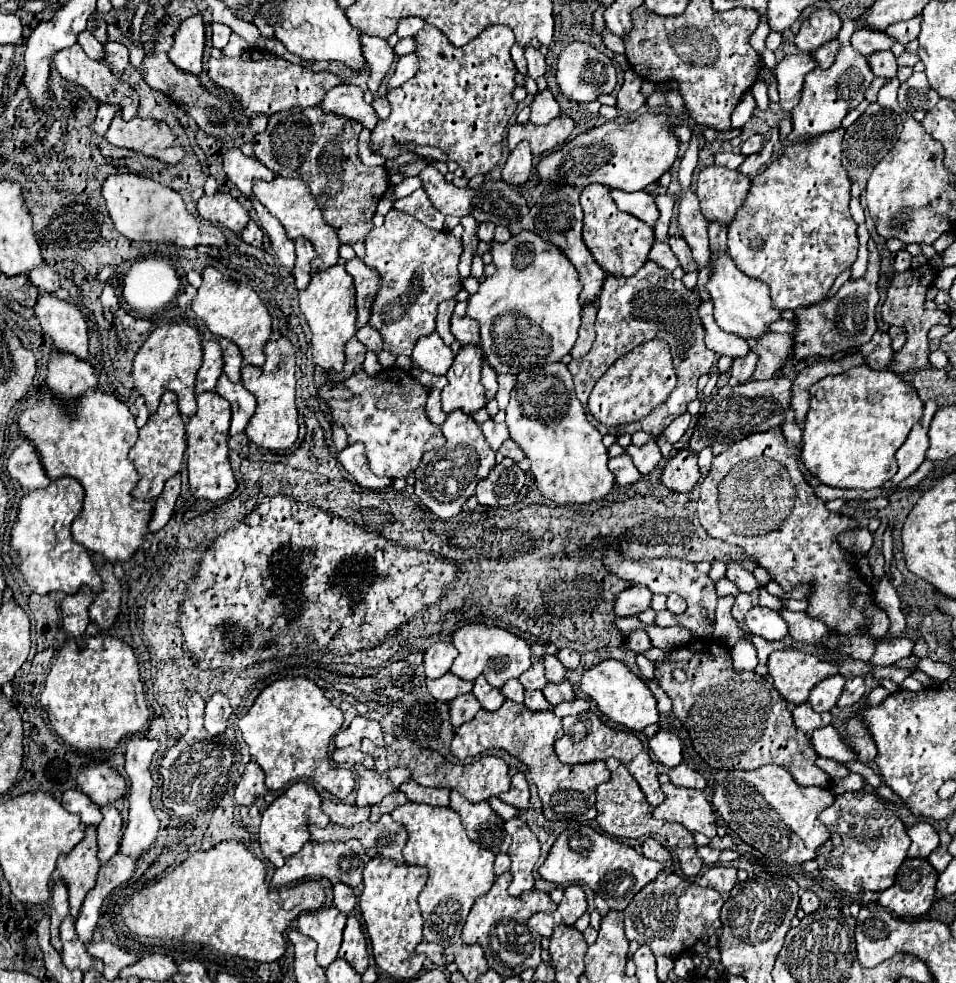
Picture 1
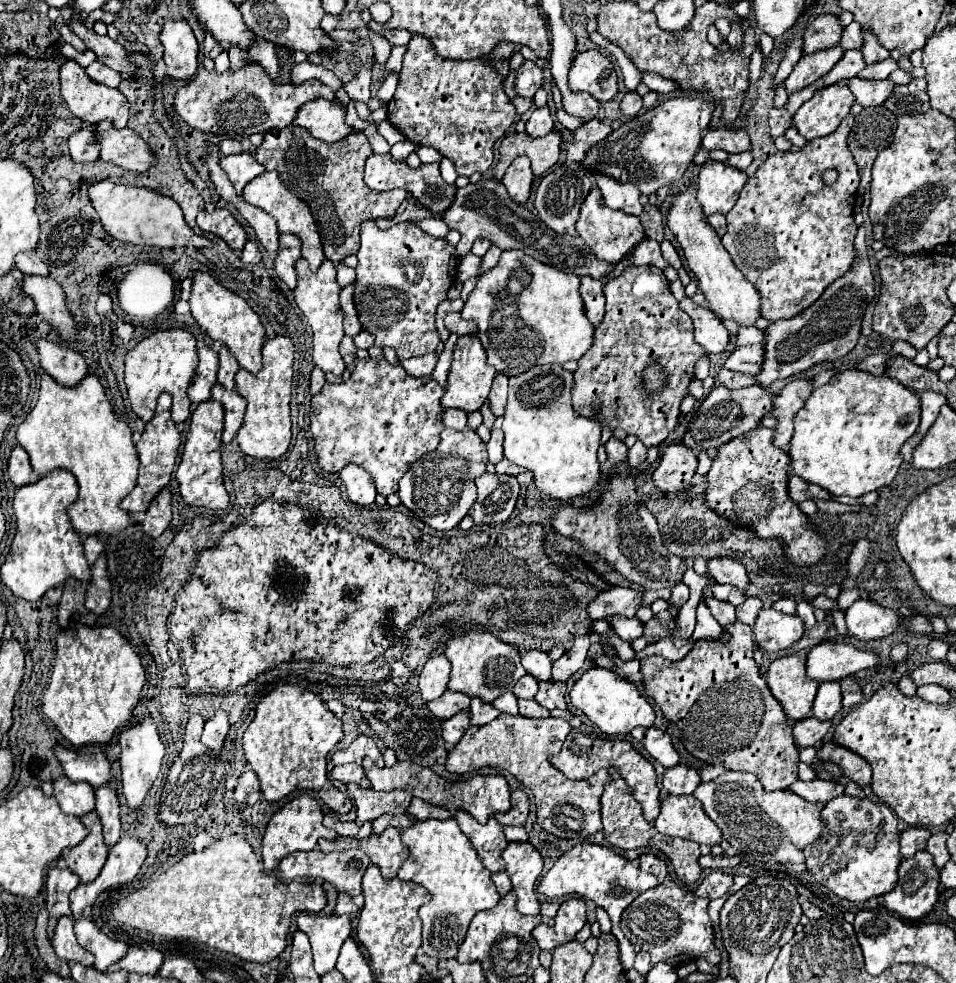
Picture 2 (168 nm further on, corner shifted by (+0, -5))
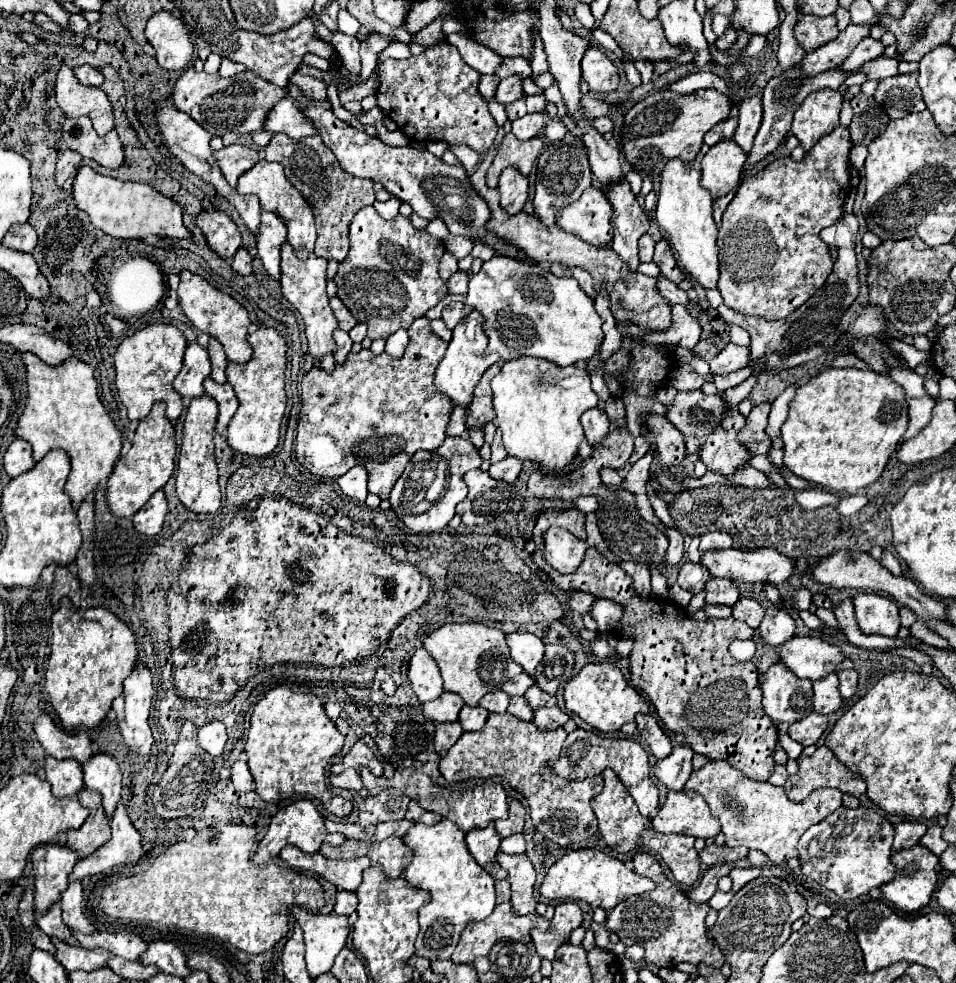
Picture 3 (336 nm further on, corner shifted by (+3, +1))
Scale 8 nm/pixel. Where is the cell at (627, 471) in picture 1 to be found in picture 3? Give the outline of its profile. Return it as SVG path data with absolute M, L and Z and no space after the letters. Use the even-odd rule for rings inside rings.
M590 408L588 412L584 412L584 416L580 416L580 422L584 428L584 436L590 444L602 442L608 436L608 416L598 408Z

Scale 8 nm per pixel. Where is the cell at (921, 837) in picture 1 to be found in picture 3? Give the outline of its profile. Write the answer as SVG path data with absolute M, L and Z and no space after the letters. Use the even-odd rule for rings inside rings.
M900 822L896 824L896 836L894 836L894 850L904 850L904 848L912 848L920 842L920 838L926 832L926 824L922 822Z

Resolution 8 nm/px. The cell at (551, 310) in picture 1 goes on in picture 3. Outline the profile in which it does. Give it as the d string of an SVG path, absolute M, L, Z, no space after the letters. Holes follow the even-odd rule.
M494 256L482 264L482 270L470 278L466 304L478 310L484 318L484 330L488 334L488 352L498 352L502 360L534 356L550 360L558 366L572 366L578 360L590 360L604 340L602 318L594 308L594 300L580 290L572 278L556 278L540 264L524 264L520 260Z

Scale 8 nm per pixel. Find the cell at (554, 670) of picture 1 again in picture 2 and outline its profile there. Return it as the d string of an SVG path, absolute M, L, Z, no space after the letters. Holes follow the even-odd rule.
M529 650L529 652L523 652L523 666L525 670L535 676L539 682L541 680L551 680L551 658L547 652L541 652L541 650Z

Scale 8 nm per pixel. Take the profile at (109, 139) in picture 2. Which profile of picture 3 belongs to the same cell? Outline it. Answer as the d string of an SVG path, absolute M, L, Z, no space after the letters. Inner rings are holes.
M66 118L62 126L62 144L106 168L120 168L124 160L122 142L116 130L98 136L88 118Z

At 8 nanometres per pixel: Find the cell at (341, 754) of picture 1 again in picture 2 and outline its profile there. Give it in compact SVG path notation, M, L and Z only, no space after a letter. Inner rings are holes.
M349 762L349 764L343 764L343 766L335 766L333 772L331 772L331 778L335 780L341 780L341 782L357 782L365 776L365 770L359 762Z

